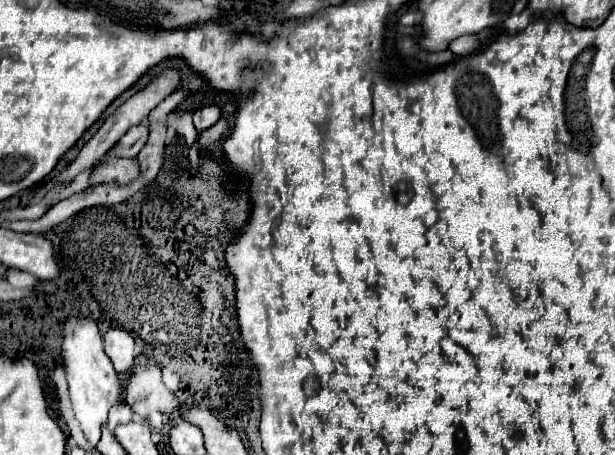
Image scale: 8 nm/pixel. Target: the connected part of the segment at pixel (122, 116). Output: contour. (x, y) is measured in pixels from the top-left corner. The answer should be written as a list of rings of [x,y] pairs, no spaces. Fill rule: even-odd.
[[[166,69],[164,71],[164,75],[160,75],[156,81],[152,81],[146,89],[142,89],[142,91],[138,91],[136,95],[132,95],[122,107],[118,107],[116,109],[116,113],[110,117],[110,119],[106,119],[104,121],[104,125],[98,129],[98,133],[84,145],[84,149],[80,151],[80,155],[78,155],[78,159],[68,167],[68,177],[70,179],[74,179],[80,171],[84,171],[84,169],[88,169],[88,167],[92,167],[92,163],[96,161],[96,159],[100,159],[132,125],[138,125],[142,119],[146,119],[148,117],[148,113],[160,103],[160,101],[164,101],[174,89],[176,89],[176,85],[180,83],[180,75],[178,75],[178,69]]]

